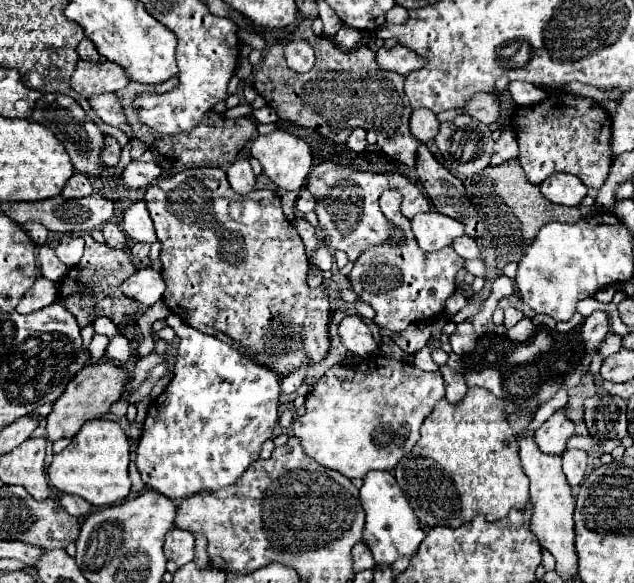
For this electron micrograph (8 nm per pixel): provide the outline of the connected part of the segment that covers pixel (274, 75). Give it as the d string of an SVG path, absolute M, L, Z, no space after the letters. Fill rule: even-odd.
M303 20L287 38L267 50L259 70L255 72L253 86L267 104L277 110L281 120L311 128L337 144L343 144L357 126L365 130L373 128L379 136L377 144L389 158L413 166L419 140L411 136L409 130L411 106L403 92L403 80L405 76L401 74L375 68L375 52L371 48L357 46L343 50L331 38L313 34L311 20ZM293 40L305 40L315 50L317 62L307 74L297 74L285 66L285 44Z

